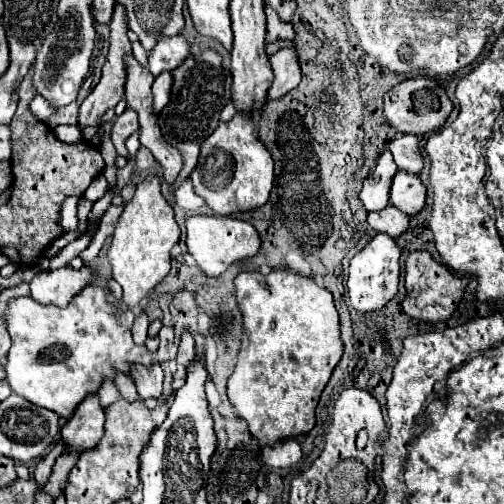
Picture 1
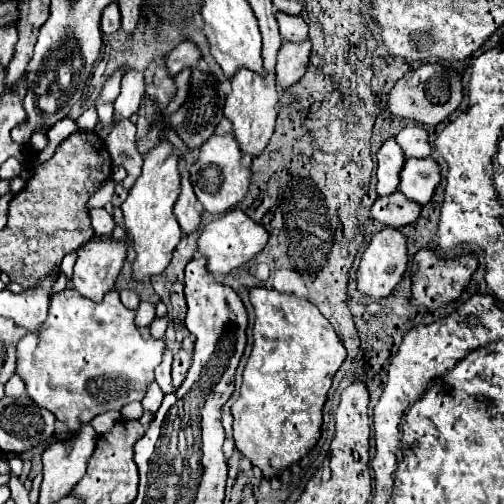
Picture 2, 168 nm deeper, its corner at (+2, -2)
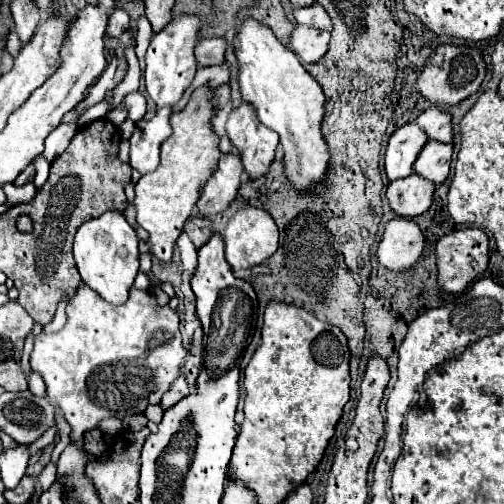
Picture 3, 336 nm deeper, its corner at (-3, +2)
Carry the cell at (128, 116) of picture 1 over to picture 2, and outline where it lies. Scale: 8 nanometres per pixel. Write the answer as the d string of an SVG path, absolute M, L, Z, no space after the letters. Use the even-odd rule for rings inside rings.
M122 121L110 131L108 143L108 153L114 161L114 165L122 165L128 171L128 177L122 181L122 187L128 191L136 179L142 173L142 157L136 153L134 147L136 141L136 125L132 121Z

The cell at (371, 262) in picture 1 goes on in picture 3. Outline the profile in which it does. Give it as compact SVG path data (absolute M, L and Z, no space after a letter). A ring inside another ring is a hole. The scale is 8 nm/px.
M395 217L385 225L385 233L375 251L377 263L393 273L411 269L423 253L423 233L411 219Z

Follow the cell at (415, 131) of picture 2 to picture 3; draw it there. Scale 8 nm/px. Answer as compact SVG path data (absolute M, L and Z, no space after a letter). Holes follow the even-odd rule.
M425 109L417 119L415 125L419 129L425 131L427 139L433 141L443 141L443 143L451 143L453 139L453 131L451 131L451 115L443 109Z

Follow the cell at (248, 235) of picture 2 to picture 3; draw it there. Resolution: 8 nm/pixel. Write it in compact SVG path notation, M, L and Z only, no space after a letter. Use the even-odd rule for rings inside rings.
M241 207L225 225L221 231L221 237L225 241L225 259L231 269L249 269L255 265L261 265L265 259L269 259L277 245L279 245L279 231L273 221L273 217L257 207Z

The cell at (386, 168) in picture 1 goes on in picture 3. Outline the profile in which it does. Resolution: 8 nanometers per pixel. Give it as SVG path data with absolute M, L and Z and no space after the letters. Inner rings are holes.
M413 123L403 125L391 135L385 151L385 173L389 181L403 179L413 173L413 161L425 143L427 135Z

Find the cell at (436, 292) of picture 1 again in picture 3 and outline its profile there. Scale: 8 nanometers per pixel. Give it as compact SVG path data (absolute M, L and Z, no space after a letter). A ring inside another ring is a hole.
M475 227L459 229L459 231L453 231L451 235L441 237L435 245L435 253L437 253L437 269L439 269L439 275L437 275L439 287L447 293L459 293L473 279L485 273L489 263L489 239L481 229L475 229Z

